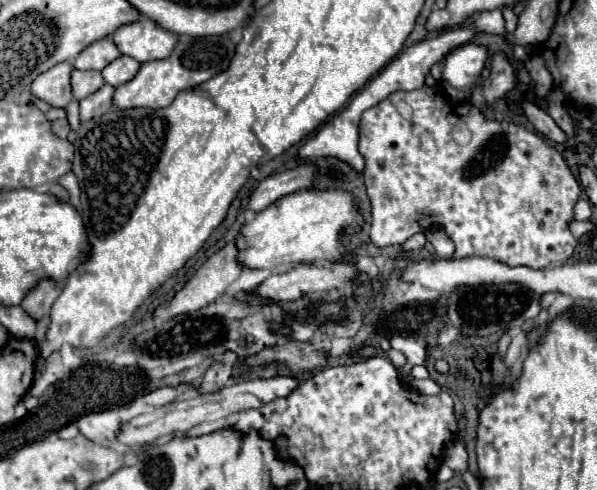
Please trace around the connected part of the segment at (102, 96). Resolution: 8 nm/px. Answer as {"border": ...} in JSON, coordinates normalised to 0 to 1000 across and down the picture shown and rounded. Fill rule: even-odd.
{"border":[[[171,173],[161,190],[141,198],[141,206],[134,206],[134,247],[147,247],[154,239],[168,239],[168,231],[181,231],[181,222],[188,222],[188,190],[188,173]]]}

